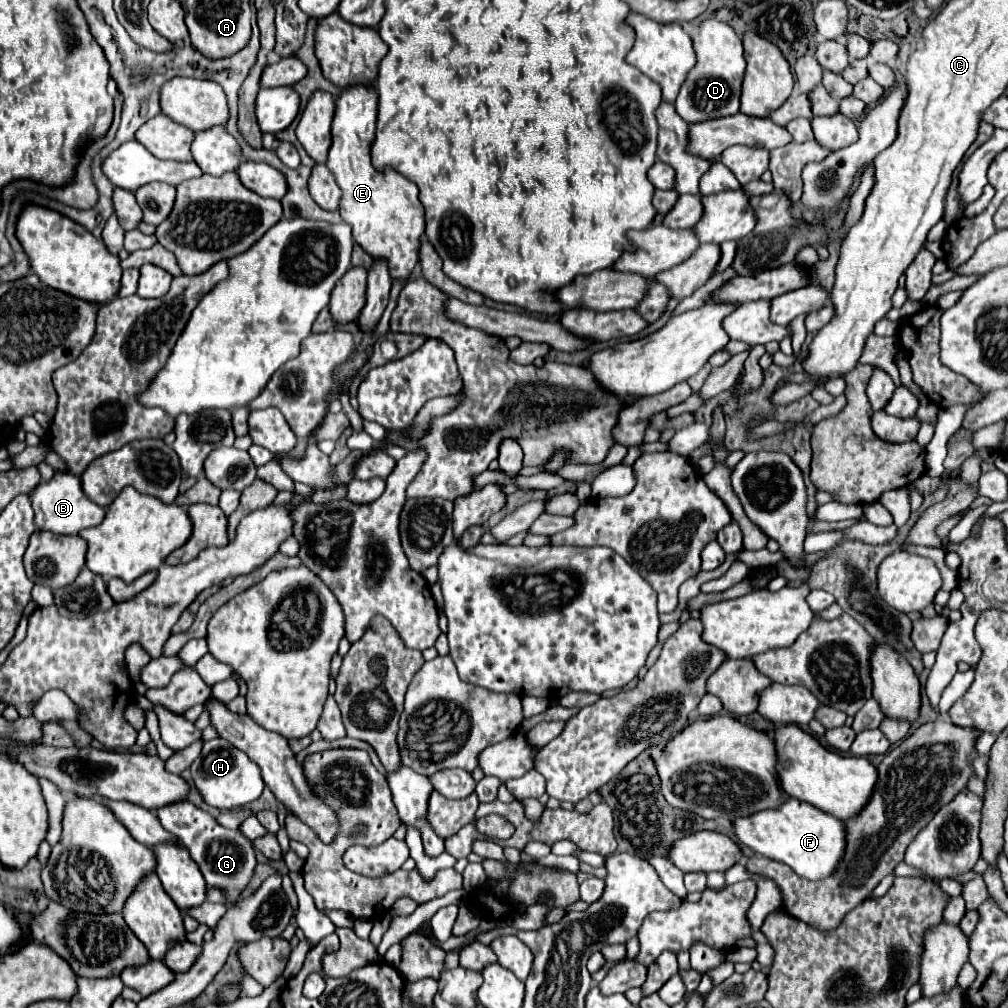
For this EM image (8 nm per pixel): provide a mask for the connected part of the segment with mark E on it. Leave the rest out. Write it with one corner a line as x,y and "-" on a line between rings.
352,84
340,92
336,98
336,114
332,122
332,148
328,150
326,166
334,174
336,184
342,190
340,200
340,216
346,224
352,226
354,240
372,256
386,258
392,278
408,278
418,264
418,248
420,236
424,234
424,206
418,198
418,186
404,178
394,168
376,170
370,162
370,142
374,140
376,130
376,112
378,112
378,96
372,84

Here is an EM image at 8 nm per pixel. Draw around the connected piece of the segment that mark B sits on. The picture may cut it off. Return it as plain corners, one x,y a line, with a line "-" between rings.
56,472
50,482
42,482
32,492
32,508
34,508
34,522
38,530
50,530
54,534
78,534
84,528
96,526
104,520
104,508
96,506
92,500
86,498
82,490
82,480
74,474

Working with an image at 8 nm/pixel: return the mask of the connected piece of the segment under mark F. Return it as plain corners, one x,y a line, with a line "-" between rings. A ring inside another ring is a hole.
796,798
784,802
778,810
762,810
748,818
734,820
734,830
742,844
766,858
788,864
806,880
826,880
832,876
840,860
844,860
844,848
848,844
842,820

